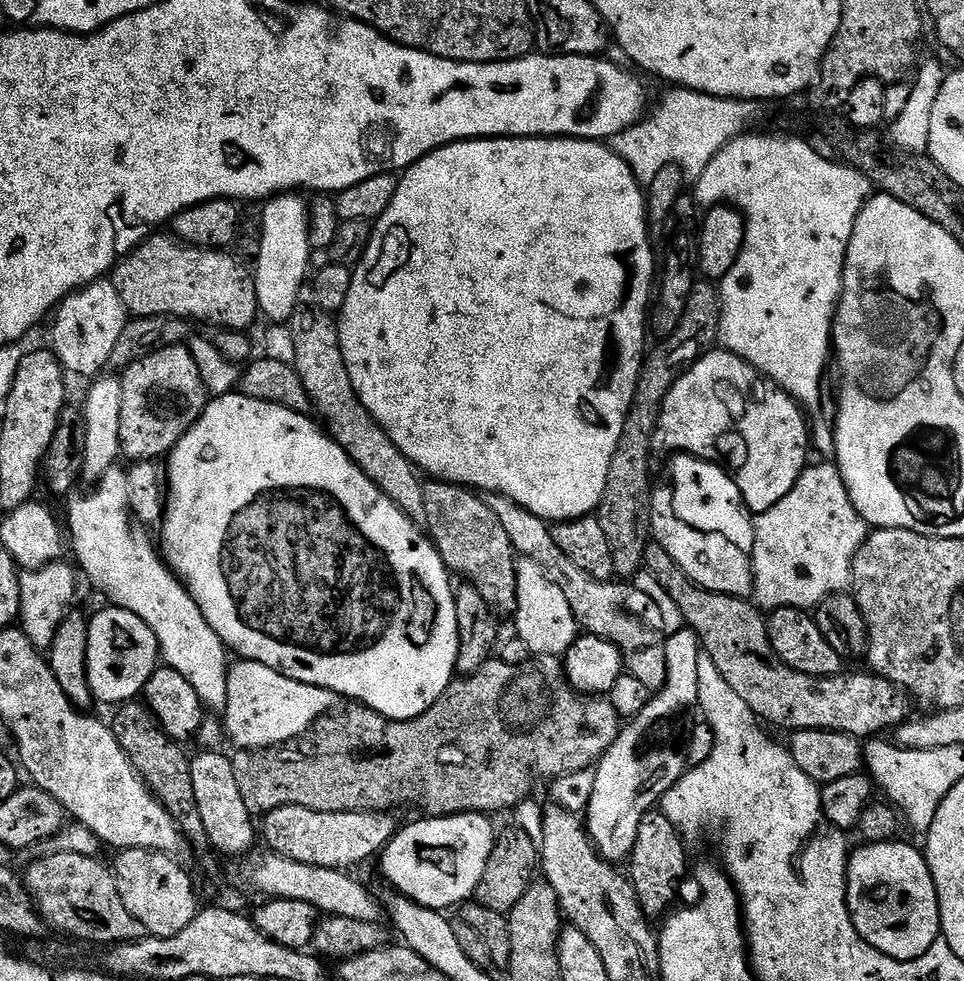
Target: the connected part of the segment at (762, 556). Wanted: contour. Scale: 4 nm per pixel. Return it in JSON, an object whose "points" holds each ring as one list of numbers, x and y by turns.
{"points":[[812,462,804,469,803,474,798,478,798,482,794,482,794,490,790,490,790,494,786,494,786,498,782,498,782,502,778,502,778,506,770,506,770,510,759,513,755,517,756,529,754,530,754,546,750,553,752,558,752,568,755,570,755,590,753,592,753,599,755,603,763,611,771,611,774,606,772,601,772,560,776,560,776,601,775,603,781,608,803,608,805,610,815,609,816,605,823,602,828,596,838,596,847,593,853,587,854,581,852,578,852,567,856,561,860,547,863,546,865,540,868,539,870,525,860,517,860,514,854,502,848,493,846,482,842,478,840,469,832,462]]}

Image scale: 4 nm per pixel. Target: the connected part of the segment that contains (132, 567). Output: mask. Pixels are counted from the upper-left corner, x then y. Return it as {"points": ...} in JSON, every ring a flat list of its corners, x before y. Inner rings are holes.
{"points":[[119,465,112,467,97,481,96,490,88,494,75,493,69,499,66,528,70,530,68,538,76,556,75,563,82,572,84,570,93,586,109,599,111,607,138,614,138,618,154,630,163,663,178,670,178,674,198,690,198,698,202,698,204,705,216,704,217,709,223,710,230,667,229,649,224,647,218,634,214,634,187,588,164,563,153,539,151,542,132,526,134,517,128,472,122,468]]}

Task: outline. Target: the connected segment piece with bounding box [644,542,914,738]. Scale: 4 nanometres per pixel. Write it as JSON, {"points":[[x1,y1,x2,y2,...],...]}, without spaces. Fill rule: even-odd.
{"points":[[649,543,644,555,644,568,654,578,658,578,662,590,666,590,670,598,674,598,678,610,682,610,685,625,691,628,700,640,702,651,714,658,714,666,718,666,722,678,726,678,726,683,738,693,738,698,742,698,742,702,746,702,746,706,750,706,750,710,755,712,761,721,768,723,769,720,780,728,788,728,787,730,817,728,850,734,857,738,876,738,884,734,887,728,888,731,895,730,913,715,914,700,907,690,884,676,877,676,871,670,852,672,849,676,807,676,783,664,770,646,765,613,751,599,707,592,689,578,686,570,682,570,682,566,678,566,678,562,674,562,674,558,670,558,670,554,666,554,660,544]]}

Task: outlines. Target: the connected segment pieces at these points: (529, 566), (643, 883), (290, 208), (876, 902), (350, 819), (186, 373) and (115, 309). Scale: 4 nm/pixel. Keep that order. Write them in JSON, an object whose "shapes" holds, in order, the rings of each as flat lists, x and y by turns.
{"shapes":[[[525,558,516,561,516,577,518,598,514,613,515,635,520,636,522,642,526,642,526,646,530,646,533,657,563,657,578,639,578,625,574,618,574,610,570,610,570,602,566,602,564,587,557,584,545,568,538,566,538,562]],[[653,810,644,815,638,826,638,838,634,842,634,850,630,857,630,879,645,916,663,917,677,903,675,900,680,892,680,883,688,872,688,852,684,847,684,837,676,829,674,822,666,818,664,812]],[[277,194,262,208,262,250,254,262,254,279,263,319,273,324,291,321,297,304,301,303,300,291,303,288,305,291,306,277,310,272,313,246,308,233,308,204,300,196,303,195]],[[897,838,890,842,882,842,881,844,865,843,864,848,860,848,851,853,848,857,848,909,852,915,854,926,858,930,860,937,864,939,870,946,874,946,882,954,886,954,895,960,916,960,922,954,926,954,926,950,930,950,930,946,934,946,936,940,941,939,940,930,940,907,938,906,938,894,934,886,934,878,928,869,928,860,919,847,915,848,912,844,903,844,903,839]],[[278,806,278,810,270,810,263,813,262,816,262,840,268,843,267,847,278,853,279,856,290,858,294,862,302,862,310,866,322,866,323,868,339,868,341,870,352,870,355,864,364,864,368,859,379,857,383,853,386,845,392,841,392,837,398,831,398,823,396,824,395,815,392,812,319,812,318,810,306,810,306,806]],[[187,347,163,348,123,369,120,451,128,462,156,462,198,422,210,399,198,362]],[[111,279,96,280,85,288,77,289,60,304,50,332,52,350,64,365,65,371,78,376,97,377,109,365,115,343,130,319,125,304]]]}

